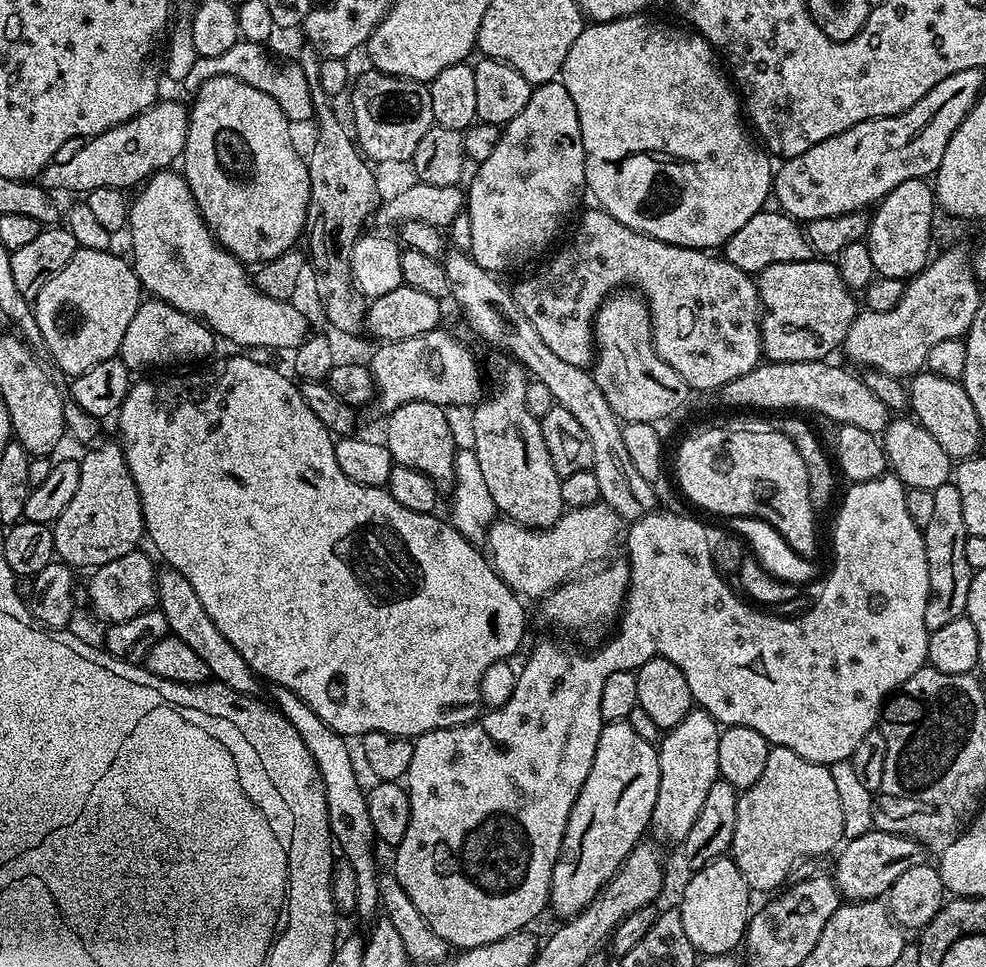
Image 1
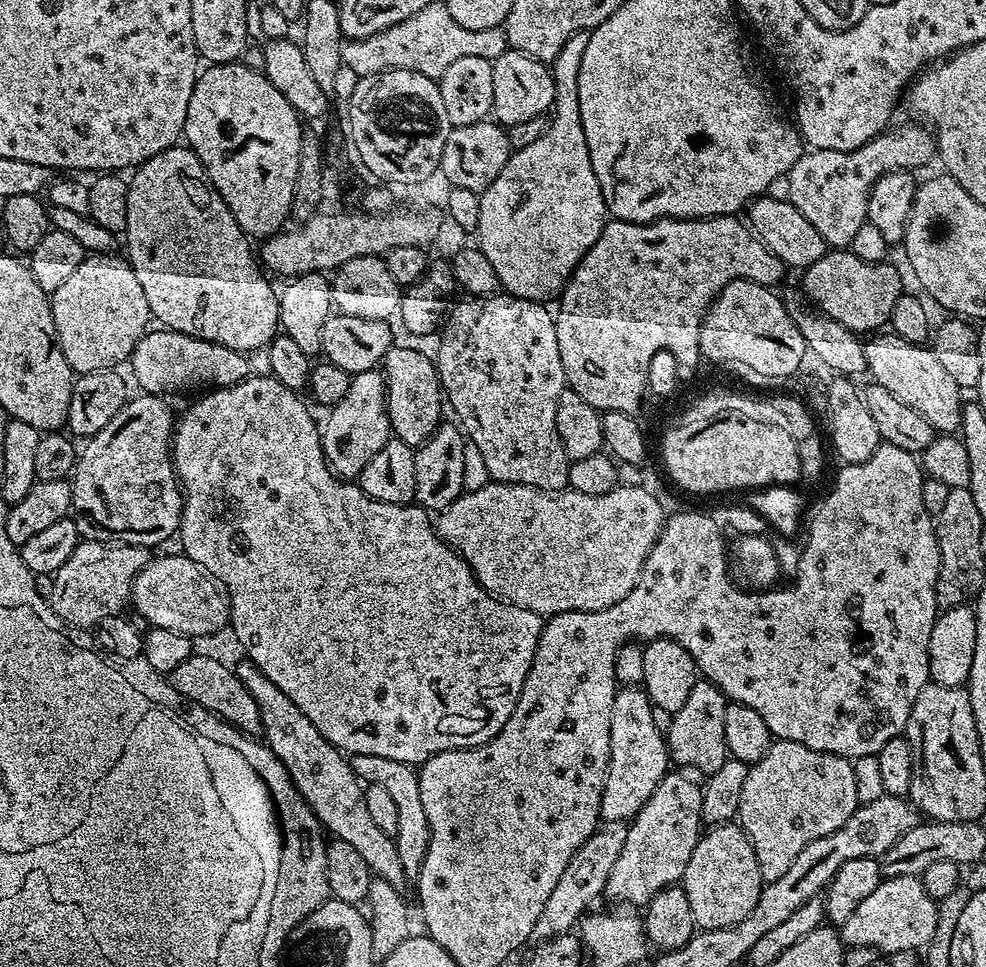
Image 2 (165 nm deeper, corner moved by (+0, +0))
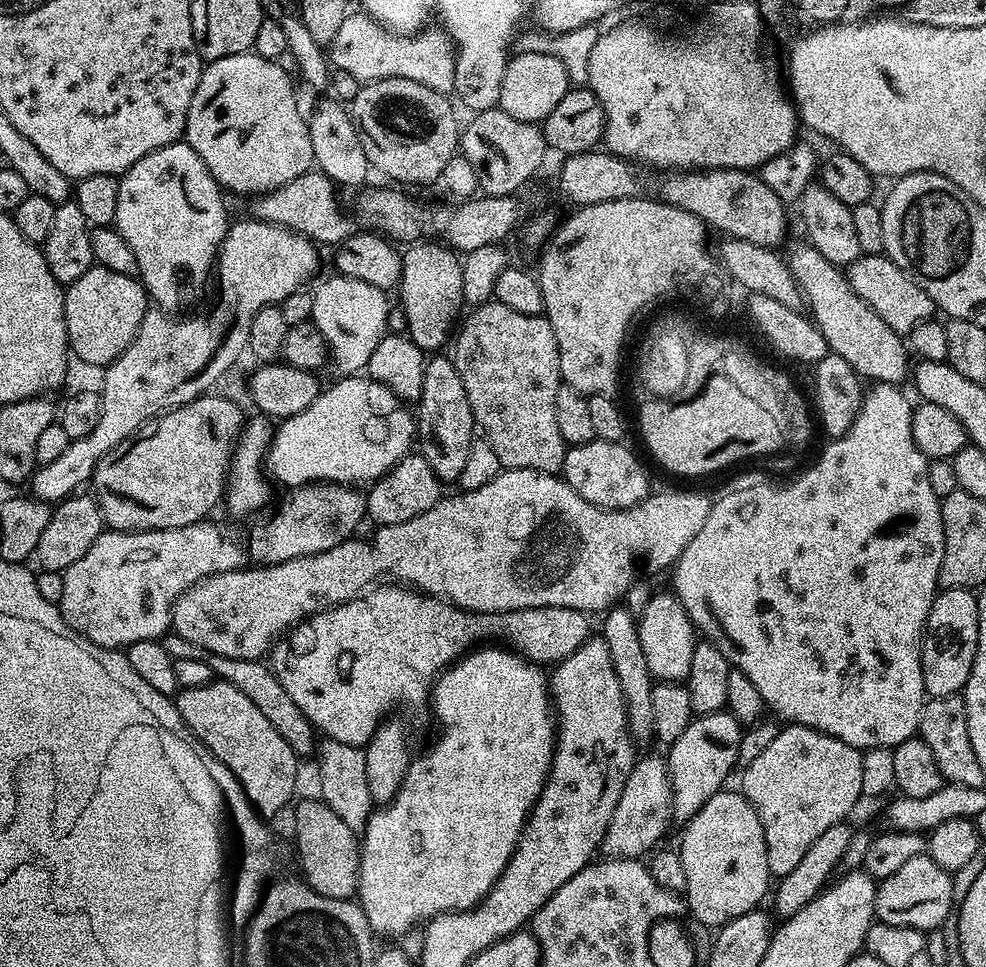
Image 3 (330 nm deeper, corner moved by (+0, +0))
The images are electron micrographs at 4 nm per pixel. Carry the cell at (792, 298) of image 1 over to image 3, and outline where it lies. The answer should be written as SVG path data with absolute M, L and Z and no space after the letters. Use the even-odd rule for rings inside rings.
M861 254L853 264L847 265L846 275L854 294L867 300L878 318L882 318L882 322L886 322L886 326L890 326L890 330L895 332L907 334L914 330L916 324L933 319L937 311L936 303L932 301L930 294L926 294L926 290L922 290L922 286L911 280L887 255Z

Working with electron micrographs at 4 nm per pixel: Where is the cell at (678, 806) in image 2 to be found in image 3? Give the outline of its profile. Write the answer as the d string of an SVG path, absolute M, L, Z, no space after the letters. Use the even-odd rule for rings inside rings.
M727 710L711 712L693 718L686 730L667 749L668 777L672 783L672 820L687 822L706 806L714 794L718 794L727 784L732 767L738 764L738 746L742 726Z

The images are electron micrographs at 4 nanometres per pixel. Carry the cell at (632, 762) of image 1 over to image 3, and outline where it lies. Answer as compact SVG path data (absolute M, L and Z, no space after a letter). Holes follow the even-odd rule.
M613 606L603 613L604 629L602 635L606 650L610 650L610 662L614 662L614 674L618 674L618 685L622 686L625 705L628 707L628 731L633 741L652 740L654 713L651 706L651 692L654 685L650 670L646 666L646 657L642 654L642 641L638 639L637 617L630 615L627 608Z

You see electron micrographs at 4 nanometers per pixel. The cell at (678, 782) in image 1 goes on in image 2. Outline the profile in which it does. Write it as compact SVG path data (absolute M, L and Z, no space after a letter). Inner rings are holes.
M697 679L694 690L686 697L682 710L671 713L672 721L666 733L668 754L673 765L684 770L697 768L701 774L718 770L722 762L730 759L726 746L726 729L722 727L722 718L726 718L729 701L710 681Z

